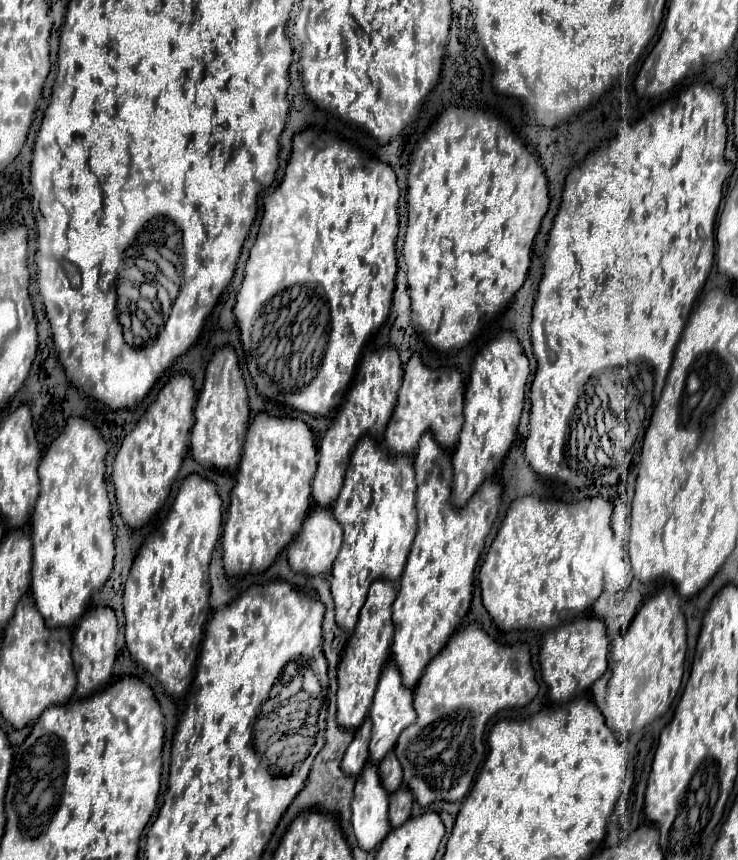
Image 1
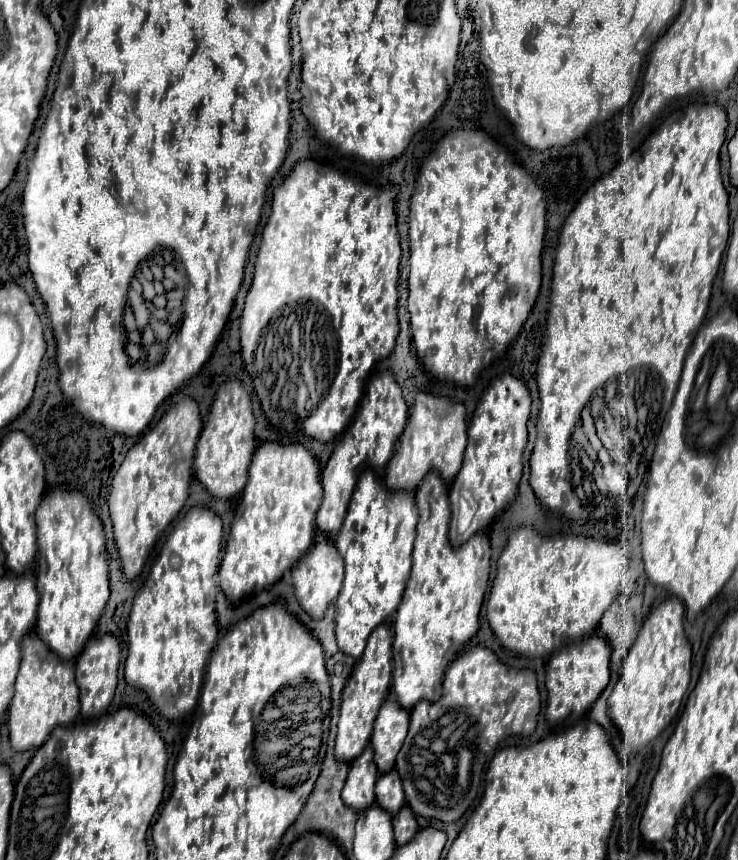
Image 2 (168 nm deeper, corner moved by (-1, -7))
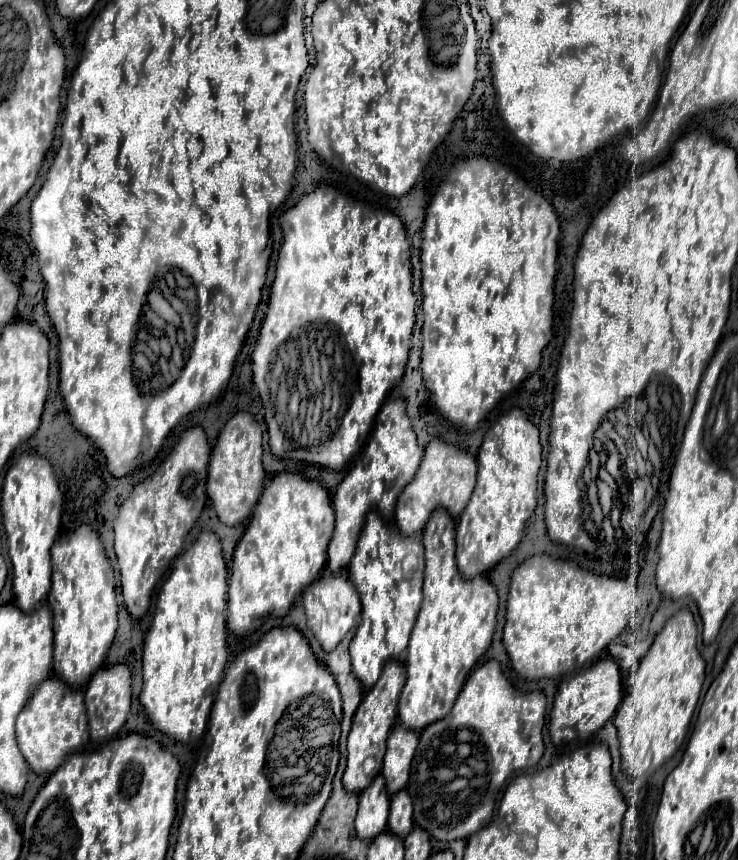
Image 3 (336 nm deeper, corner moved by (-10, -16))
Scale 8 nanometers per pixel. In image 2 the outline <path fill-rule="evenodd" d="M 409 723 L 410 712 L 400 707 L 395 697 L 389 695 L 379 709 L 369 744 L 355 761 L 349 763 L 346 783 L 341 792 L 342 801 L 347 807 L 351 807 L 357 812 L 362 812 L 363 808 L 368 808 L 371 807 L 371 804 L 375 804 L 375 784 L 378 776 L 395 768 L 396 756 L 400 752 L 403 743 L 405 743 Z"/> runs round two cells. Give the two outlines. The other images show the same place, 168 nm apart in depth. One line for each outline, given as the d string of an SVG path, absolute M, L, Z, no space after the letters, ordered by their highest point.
M389 695L379 709L369 742L379 774L395 768L396 756L405 743L409 723L410 712L400 707L395 697Z
M367 744L363 753L349 763L349 770L341 798L347 807L362 812L363 808L375 804L375 784L379 772L374 764L373 748Z

